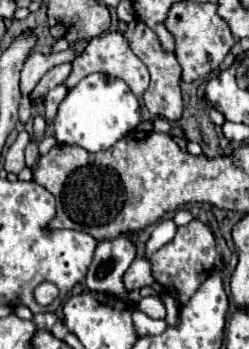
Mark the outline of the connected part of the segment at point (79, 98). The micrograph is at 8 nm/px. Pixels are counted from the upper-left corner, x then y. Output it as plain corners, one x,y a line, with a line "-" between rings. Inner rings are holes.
92,73
84,77
74,89
68,91
58,107
54,119
54,137
58,143
78,145
86,151
104,151
112,147
126,133
134,131
140,123
140,103
136,95
124,85
124,81
108,81
102,73

